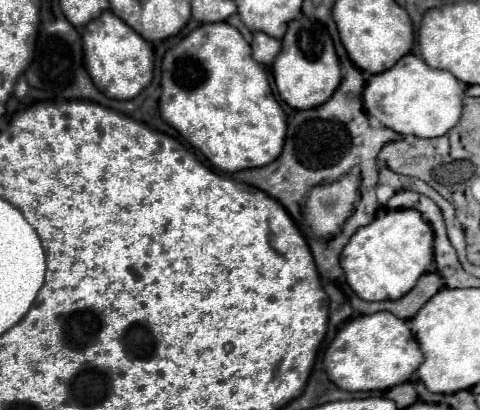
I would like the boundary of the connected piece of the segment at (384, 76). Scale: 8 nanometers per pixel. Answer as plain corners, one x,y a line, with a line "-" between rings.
408,53
392,69
372,75
364,89
364,107
384,127
400,135
416,135
424,139
448,133
462,115
464,89
448,71
428,67
420,57

